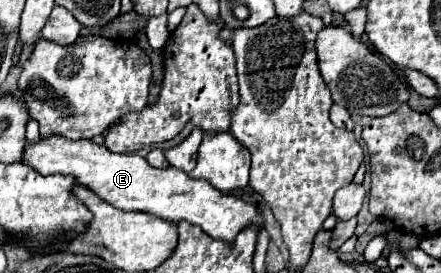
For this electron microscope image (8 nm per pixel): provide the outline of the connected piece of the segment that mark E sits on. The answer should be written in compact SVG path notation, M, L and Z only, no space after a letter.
M50 136L46 140L28 144L22 162L26 162L28 166L34 166L34 170L38 170L40 174L46 174L46 176L50 176L50 174L74 174L80 184L86 184L90 190L98 192L100 198L104 198L106 202L110 202L116 208L148 212L152 216L164 218L166 222L182 222L184 220L184 222L200 226L208 236L212 236L216 240L222 240L222 242L226 242L230 246L234 244L238 232L248 228L250 224L254 224L256 230L264 228L264 218L260 216L260 212L258 212L258 208L254 204L250 204L250 202L246 202L242 198L236 198L232 194L220 192L206 180L194 180L186 172L182 172L182 170L178 170L174 166L168 166L168 168L160 170L160 168L150 166L138 154L114 154L106 146L94 144L92 140L76 140L74 142L74 140L66 140L62 136Z

